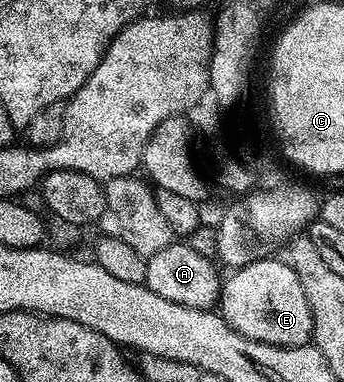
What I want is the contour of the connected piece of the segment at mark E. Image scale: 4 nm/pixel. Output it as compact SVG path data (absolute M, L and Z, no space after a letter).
M276 256L265 257L228 274L220 286L219 312L239 335L268 345L307 345L313 336L311 307L303 293L299 275Z

